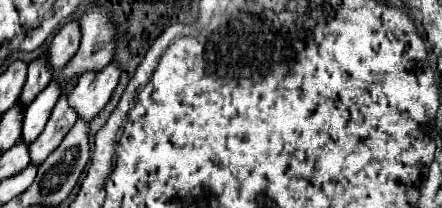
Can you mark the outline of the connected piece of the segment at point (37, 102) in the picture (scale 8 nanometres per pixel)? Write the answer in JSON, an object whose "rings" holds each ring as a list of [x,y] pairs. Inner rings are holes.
{"rings":[[[50,83],[24,111],[24,121],[22,121],[22,135],[20,141],[30,145],[32,141],[38,139],[38,135],[44,131],[46,121],[52,113],[52,107],[56,105],[60,97],[60,87],[56,83]]]}

